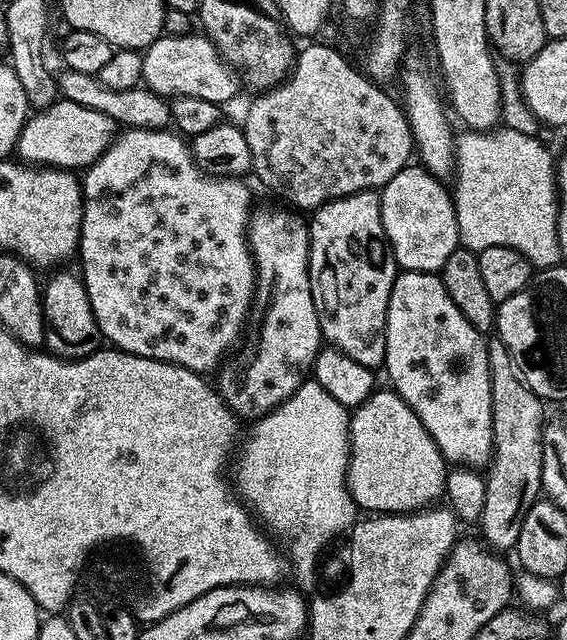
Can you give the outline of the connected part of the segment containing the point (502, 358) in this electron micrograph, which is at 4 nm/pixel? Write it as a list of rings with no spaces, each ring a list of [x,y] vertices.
[[[497,335],[487,341],[487,362],[493,407],[493,443],[491,444],[493,456],[485,473],[487,479],[485,511],[480,515],[478,524],[483,525],[482,540],[492,550],[511,551],[517,543],[517,535],[521,535],[521,523],[529,507],[541,497],[545,402],[523,382],[523,377],[515,369],[505,343],[501,343]]]

